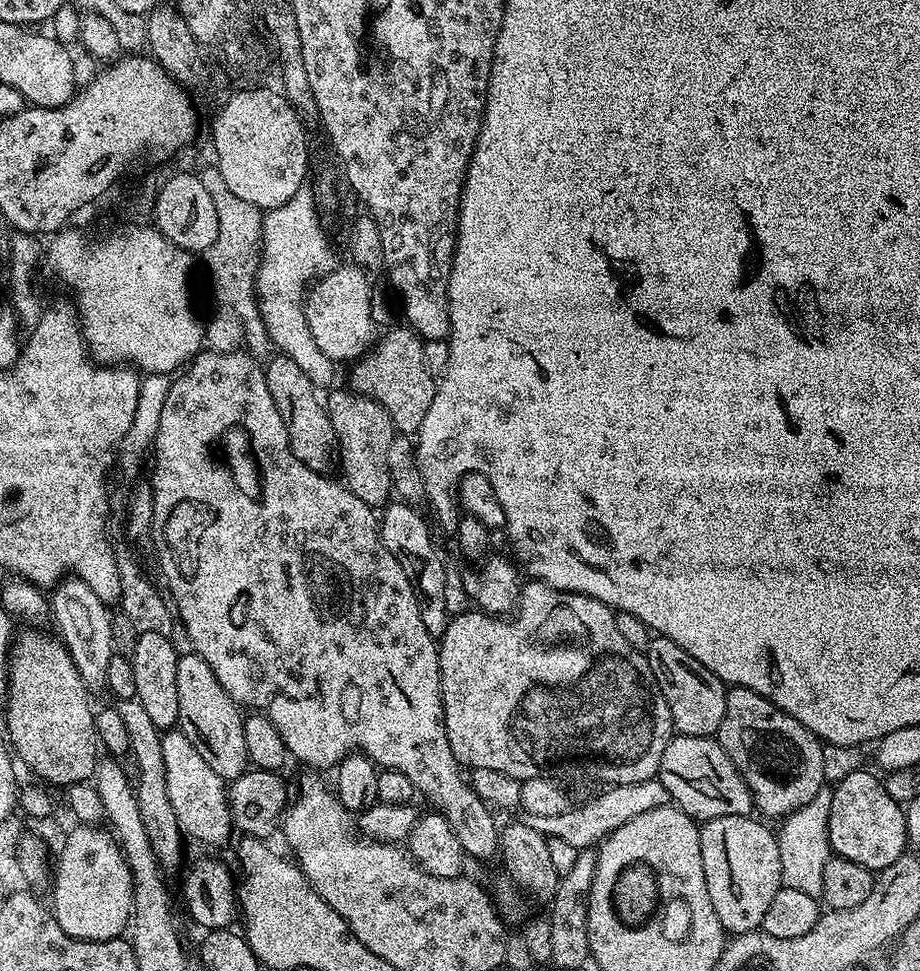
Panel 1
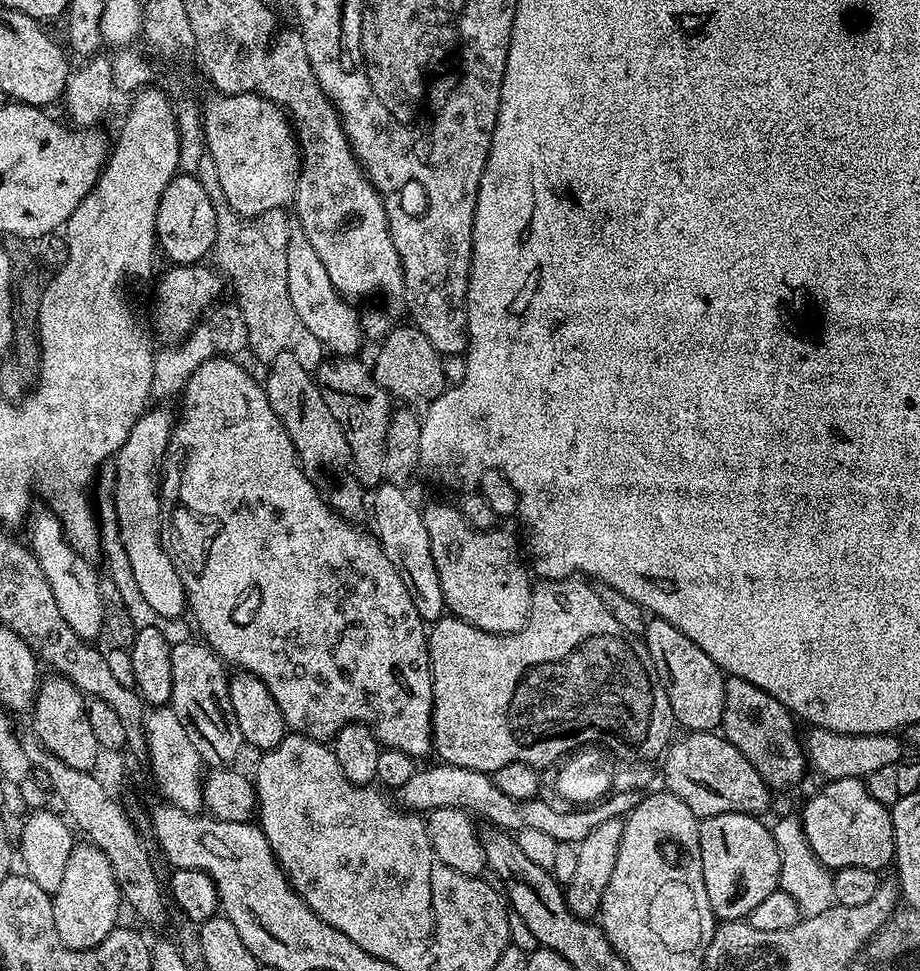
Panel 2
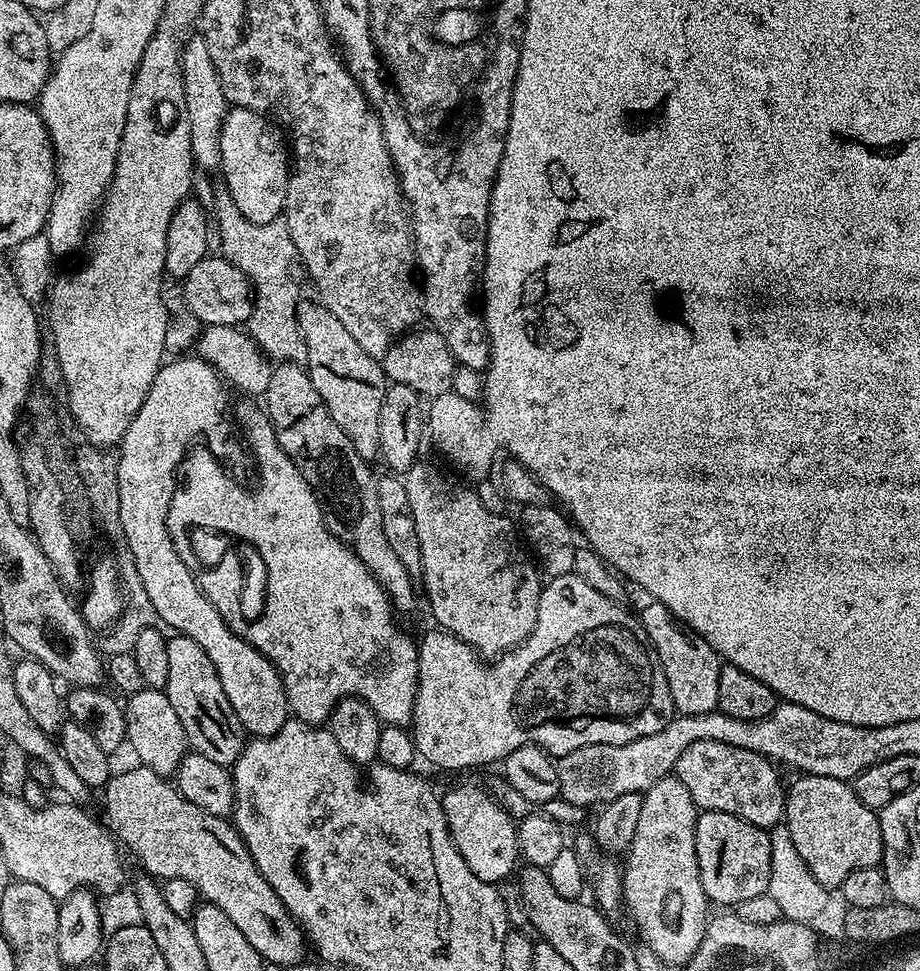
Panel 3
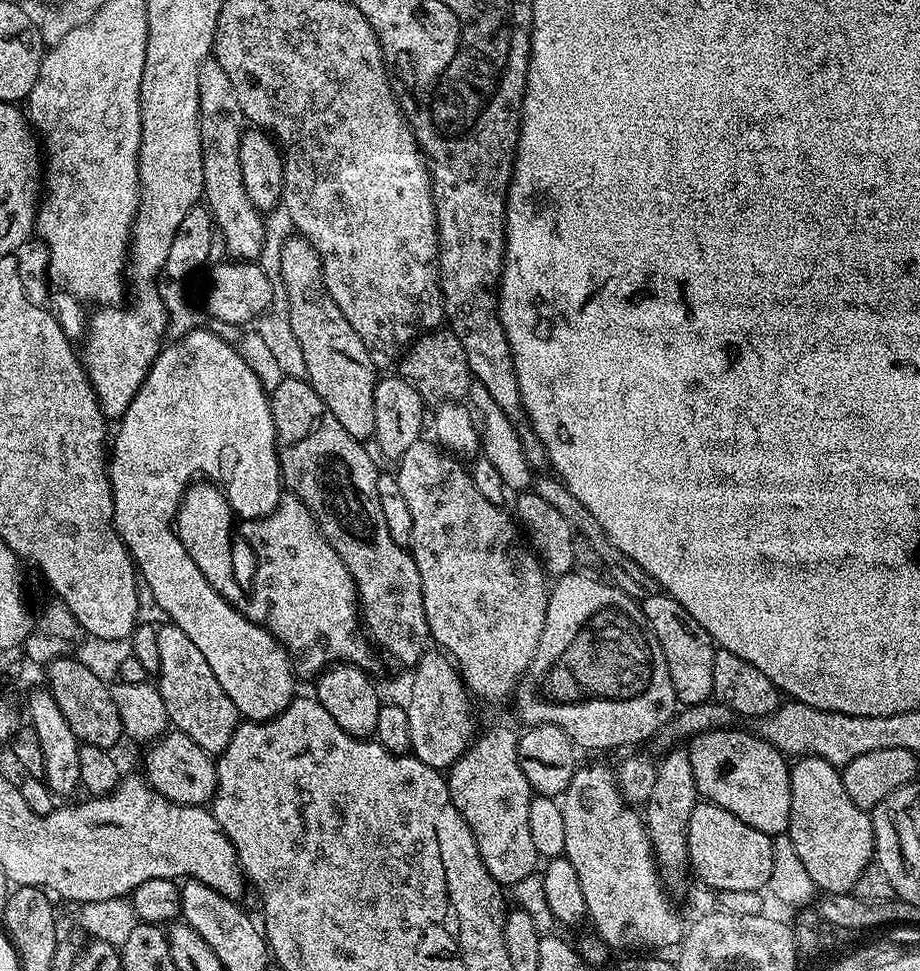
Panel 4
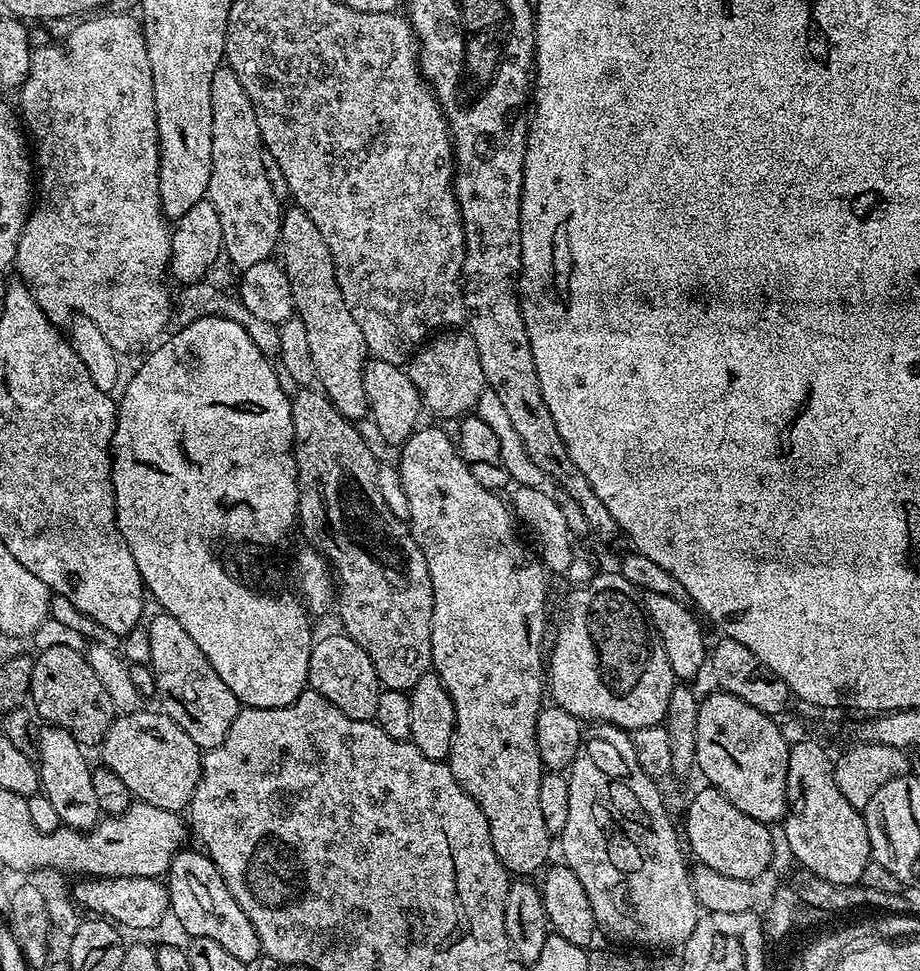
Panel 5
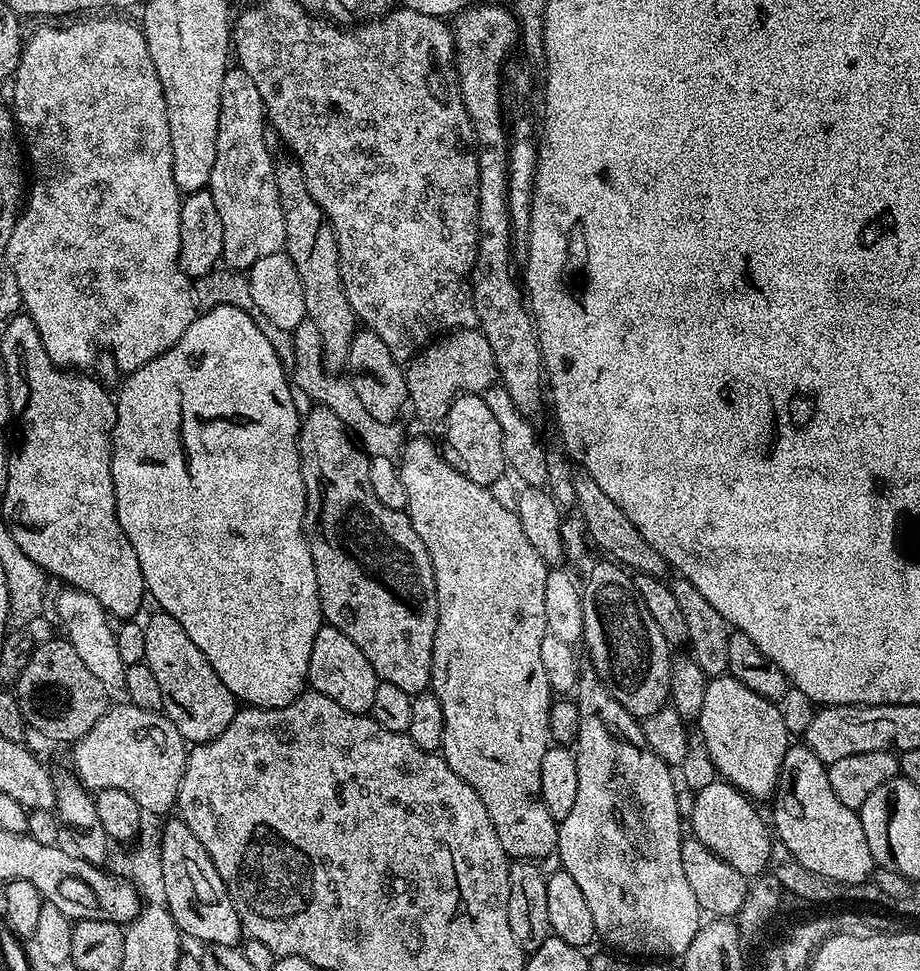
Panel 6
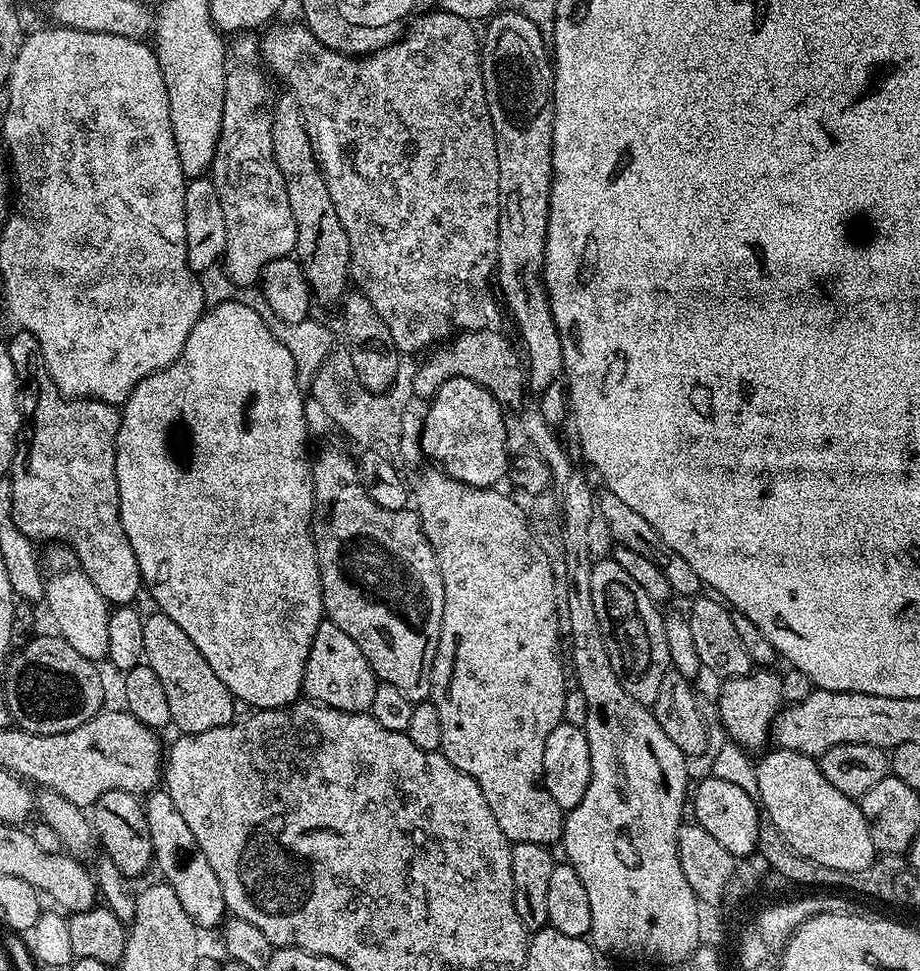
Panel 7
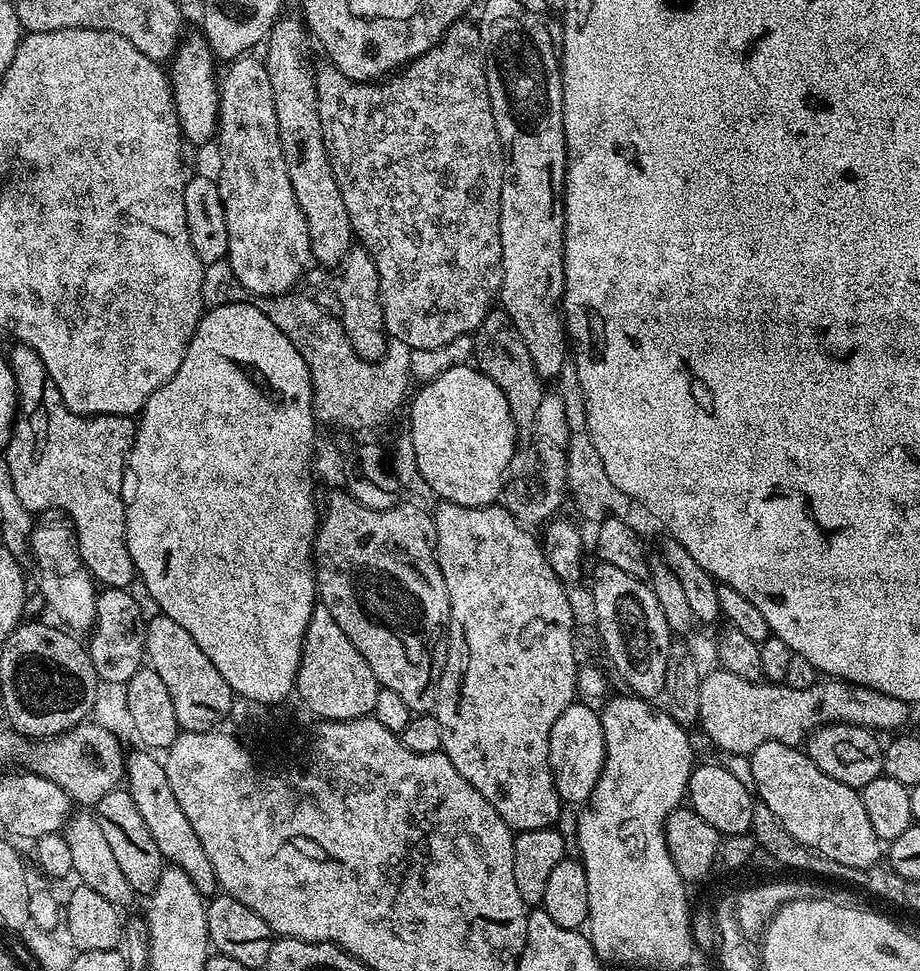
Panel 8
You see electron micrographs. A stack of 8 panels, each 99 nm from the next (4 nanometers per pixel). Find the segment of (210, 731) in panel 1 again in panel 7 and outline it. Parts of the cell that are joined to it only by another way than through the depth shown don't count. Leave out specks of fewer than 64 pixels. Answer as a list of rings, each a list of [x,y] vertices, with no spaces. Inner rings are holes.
[[[159,610],[152,616],[144,617],[142,642],[144,660],[152,667],[154,674],[158,674],[166,690],[166,703],[170,705],[172,724],[180,727],[181,733],[205,732],[233,723],[237,705],[232,692],[224,685],[222,678],[210,670],[210,662],[202,658],[202,650],[190,642],[186,630],[182,630],[174,618]]]

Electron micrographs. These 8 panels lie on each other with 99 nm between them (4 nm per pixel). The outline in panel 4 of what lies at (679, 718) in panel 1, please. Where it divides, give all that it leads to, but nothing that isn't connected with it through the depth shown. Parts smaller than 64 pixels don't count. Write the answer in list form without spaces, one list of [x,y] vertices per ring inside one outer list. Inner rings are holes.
[[[653,594],[642,602],[644,617],[653,636],[658,638],[662,646],[662,654],[666,658],[666,670],[670,670],[670,682],[674,686],[674,694],[681,705],[703,704],[712,696],[714,686],[714,654],[716,645],[710,634],[684,609],[673,596]]]

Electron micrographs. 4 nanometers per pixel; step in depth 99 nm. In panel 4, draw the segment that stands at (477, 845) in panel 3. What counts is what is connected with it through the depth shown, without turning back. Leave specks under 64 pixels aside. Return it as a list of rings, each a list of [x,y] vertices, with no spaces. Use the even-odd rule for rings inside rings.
[[[496,724],[479,733],[468,745],[468,749],[447,769],[446,779],[453,806],[462,814],[462,818],[470,826],[474,838],[478,842],[478,854],[490,870],[490,874],[501,886],[520,884],[536,868],[538,857],[534,850],[534,841],[530,834],[530,802],[534,795],[530,782],[526,782],[526,774],[522,774],[522,766],[518,758],[517,729],[507,728],[504,724]]]

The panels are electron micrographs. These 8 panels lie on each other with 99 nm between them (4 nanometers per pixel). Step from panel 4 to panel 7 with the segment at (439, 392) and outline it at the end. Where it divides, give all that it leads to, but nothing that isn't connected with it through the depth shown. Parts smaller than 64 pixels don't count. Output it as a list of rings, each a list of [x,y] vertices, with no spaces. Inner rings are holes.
[[[489,326],[473,332],[462,332],[433,347],[427,353],[428,361],[410,377],[413,393],[417,397],[431,398],[450,378],[468,378],[470,382],[478,382],[478,386],[486,389],[501,406],[512,407],[512,410],[523,409],[524,396],[526,400],[525,361],[517,345],[512,345],[502,333],[494,329]]]

